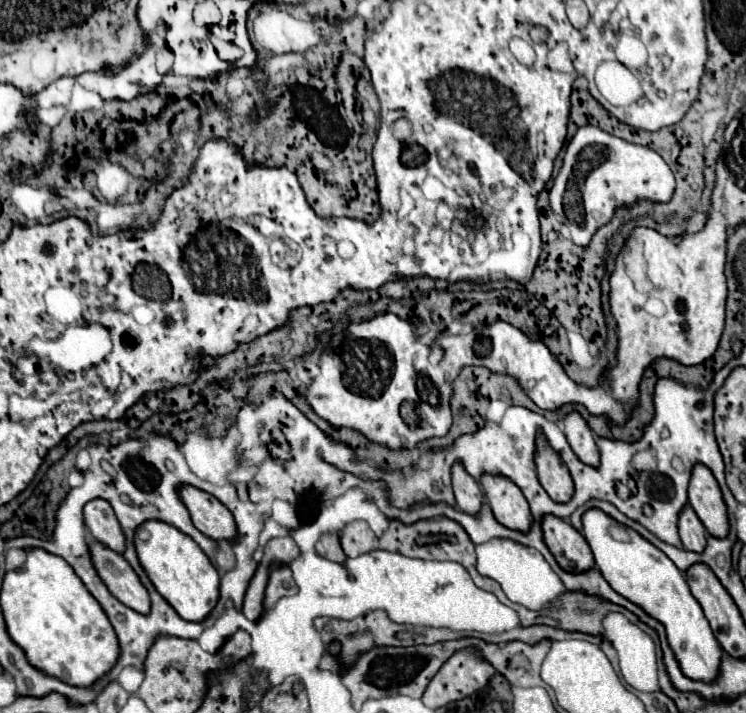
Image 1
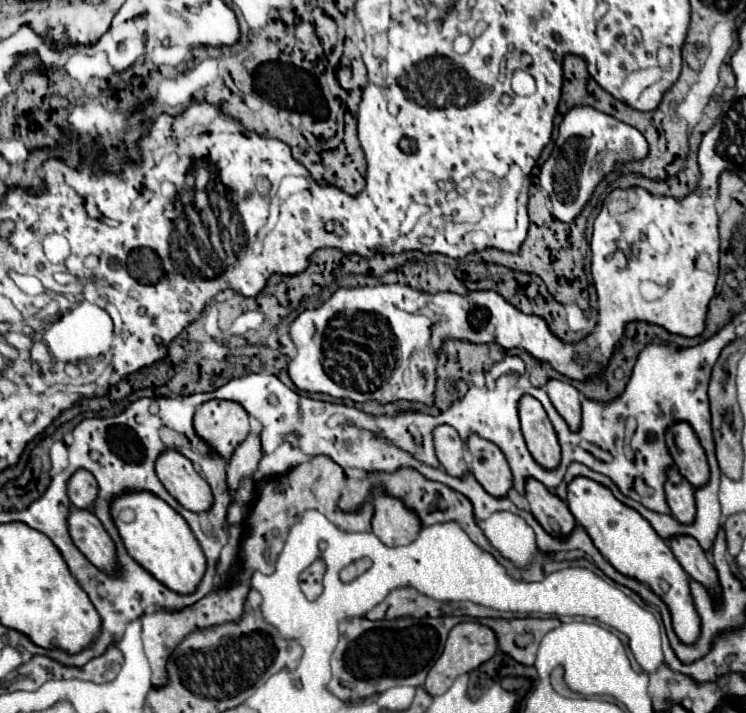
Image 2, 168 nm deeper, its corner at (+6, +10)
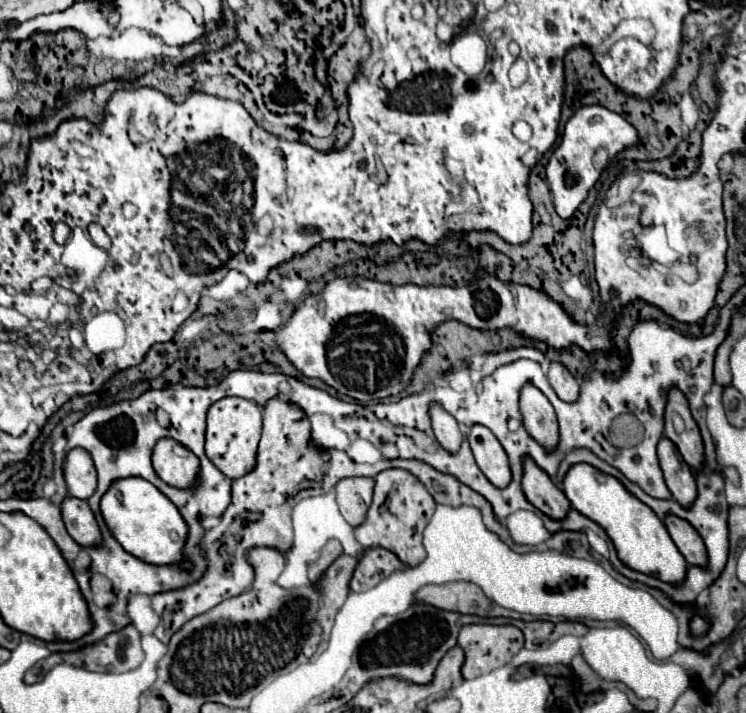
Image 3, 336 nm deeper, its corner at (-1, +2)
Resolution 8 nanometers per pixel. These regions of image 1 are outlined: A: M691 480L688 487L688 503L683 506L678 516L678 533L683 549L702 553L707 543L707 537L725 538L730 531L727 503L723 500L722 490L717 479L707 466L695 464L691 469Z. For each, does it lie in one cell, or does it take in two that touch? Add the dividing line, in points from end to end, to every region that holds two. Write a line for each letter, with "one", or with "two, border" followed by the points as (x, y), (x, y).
A: two, border (688, 502), (698, 518), (708, 534)

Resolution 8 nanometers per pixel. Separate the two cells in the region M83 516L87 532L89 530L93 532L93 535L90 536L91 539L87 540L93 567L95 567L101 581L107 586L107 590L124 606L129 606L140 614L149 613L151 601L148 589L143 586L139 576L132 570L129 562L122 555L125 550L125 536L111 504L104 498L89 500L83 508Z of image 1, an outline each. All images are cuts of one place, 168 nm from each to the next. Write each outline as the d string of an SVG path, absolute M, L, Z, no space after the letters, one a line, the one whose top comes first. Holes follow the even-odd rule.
M104 498L89 500L89 502L85 503L85 507L83 508L83 516L87 532L89 532L89 530L93 532L93 535L90 536L91 540L101 542L104 546L115 550L115 552L122 553L125 550L125 536L123 535L121 524L119 520L117 520L117 516L115 516L113 507L111 507L111 504L109 504L107 500Z
M89 539L87 543L93 567L107 590L124 606L140 614L149 613L151 601L148 589L143 586L124 555L97 540Z

